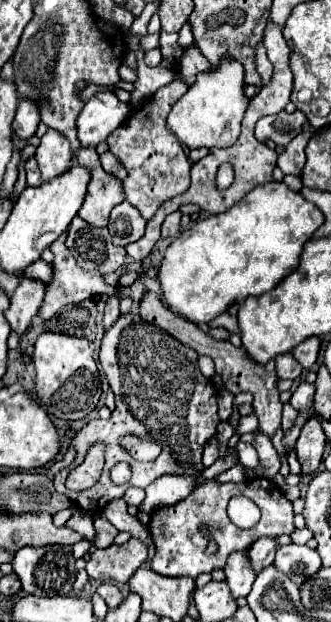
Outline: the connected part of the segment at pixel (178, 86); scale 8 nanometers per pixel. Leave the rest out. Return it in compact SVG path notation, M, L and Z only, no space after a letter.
M175 74L175 80L167 86L161 86L151 98L143 102L139 110L133 112L109 138L109 150L121 158L129 176L123 180L127 200L141 212L141 216L153 218L155 210L161 208L161 202L167 198L175 198L177 194L185 194L189 190L189 174L191 162L179 142L179 138L167 128L167 116L173 104L187 92L187 84L181 80L181 74Z

